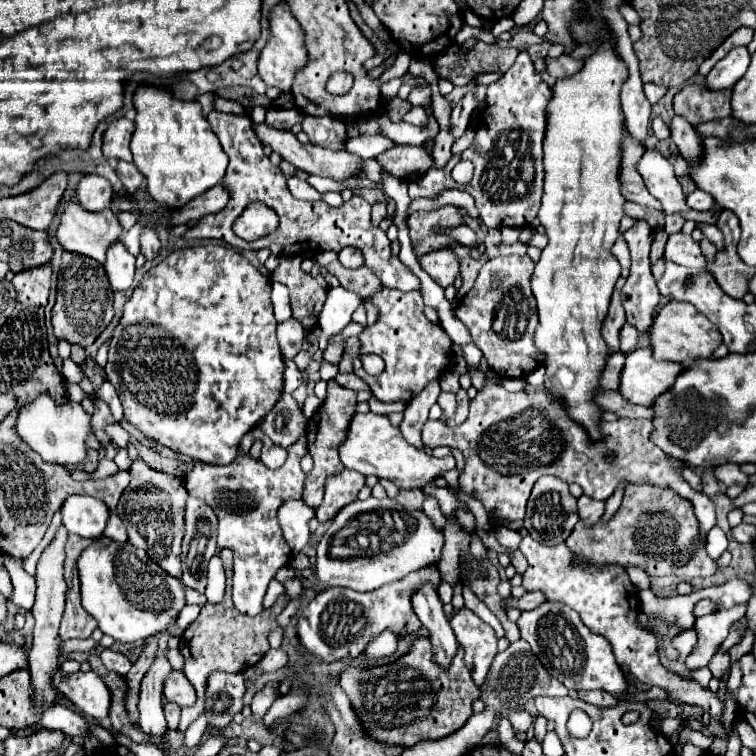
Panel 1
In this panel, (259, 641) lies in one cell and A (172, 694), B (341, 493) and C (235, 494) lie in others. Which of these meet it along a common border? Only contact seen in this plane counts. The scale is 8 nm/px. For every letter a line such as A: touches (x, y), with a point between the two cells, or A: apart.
A: touches (193, 688)
B: apart
C: touches (231, 586)

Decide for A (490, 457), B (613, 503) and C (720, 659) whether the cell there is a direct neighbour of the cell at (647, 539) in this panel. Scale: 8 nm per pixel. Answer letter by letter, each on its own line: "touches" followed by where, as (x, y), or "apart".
A: touches (681, 498)
B: touches (617, 509)
C: apart

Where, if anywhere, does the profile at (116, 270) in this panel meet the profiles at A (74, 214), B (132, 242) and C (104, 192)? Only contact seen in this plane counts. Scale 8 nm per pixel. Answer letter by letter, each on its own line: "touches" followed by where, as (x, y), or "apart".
A: touches (108, 251)
B: touches (127, 249)
C: apart

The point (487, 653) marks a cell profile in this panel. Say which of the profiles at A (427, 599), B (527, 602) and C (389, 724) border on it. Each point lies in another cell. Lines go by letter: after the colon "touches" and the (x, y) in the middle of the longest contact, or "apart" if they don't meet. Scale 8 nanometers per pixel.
A: touches (453, 632)
B: apart
C: touches (467, 668)

